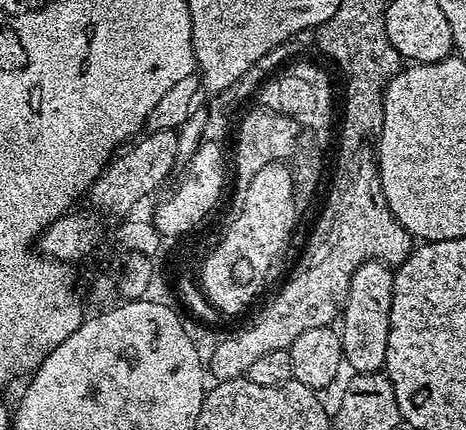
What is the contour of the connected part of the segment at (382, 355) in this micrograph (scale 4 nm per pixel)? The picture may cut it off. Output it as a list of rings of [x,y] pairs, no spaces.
[[[370,260],[353,274],[349,282],[349,294],[343,303],[341,324],[338,329],[343,347],[344,365],[352,373],[383,372],[387,362],[387,347],[389,346],[389,314],[393,306],[393,286],[395,273],[380,260]]]

